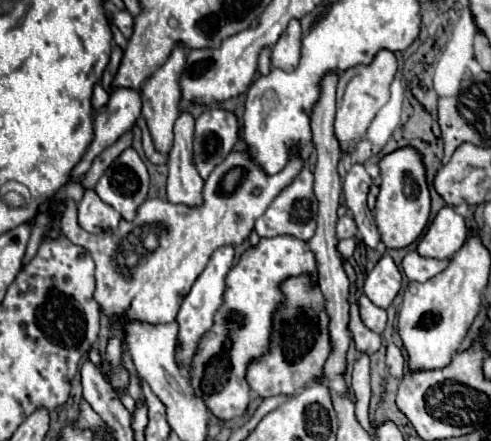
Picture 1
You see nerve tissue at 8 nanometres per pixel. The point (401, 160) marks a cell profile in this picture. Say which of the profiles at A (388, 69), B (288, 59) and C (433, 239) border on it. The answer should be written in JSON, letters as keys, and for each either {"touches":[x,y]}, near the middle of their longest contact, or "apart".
{"A":"apart","B":"apart","C":{"touches":[423,231]}}

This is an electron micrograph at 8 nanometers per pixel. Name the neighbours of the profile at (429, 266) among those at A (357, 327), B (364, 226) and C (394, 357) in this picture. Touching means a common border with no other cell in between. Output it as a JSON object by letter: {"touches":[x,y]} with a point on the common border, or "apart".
{"A":"apart","B":"apart","C":"apart"}

